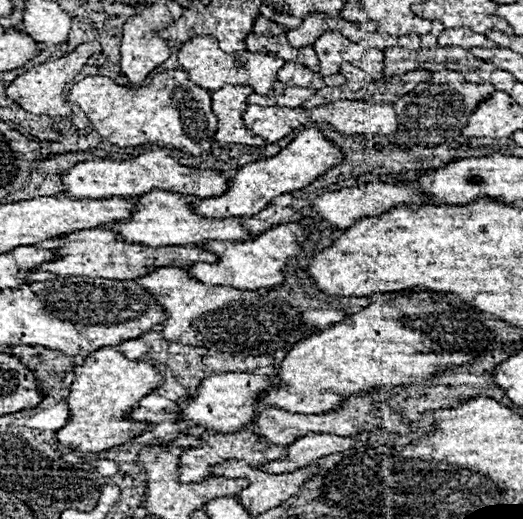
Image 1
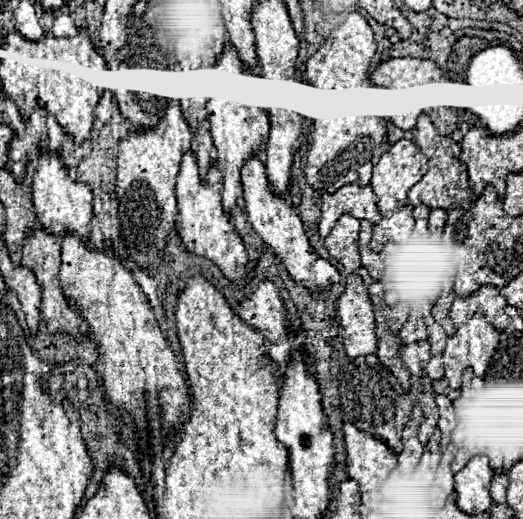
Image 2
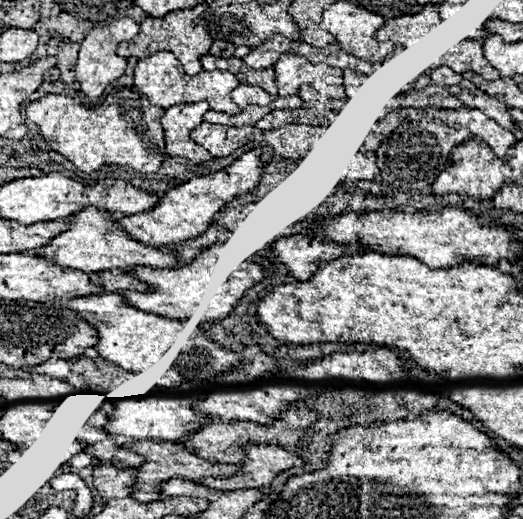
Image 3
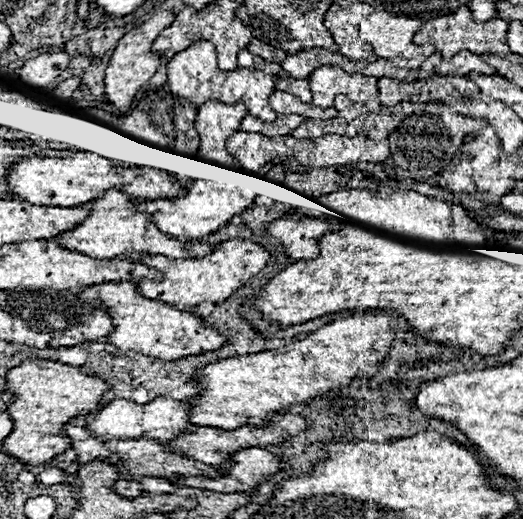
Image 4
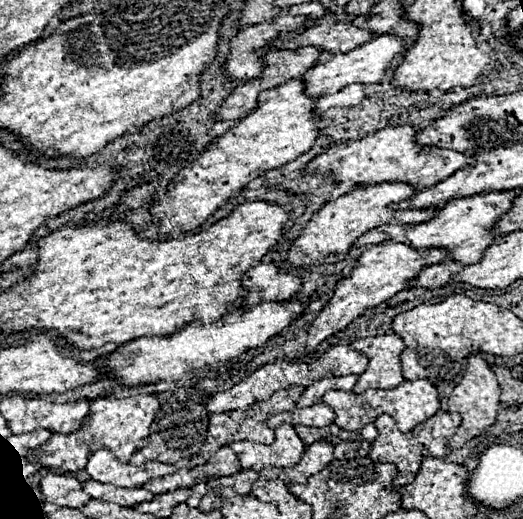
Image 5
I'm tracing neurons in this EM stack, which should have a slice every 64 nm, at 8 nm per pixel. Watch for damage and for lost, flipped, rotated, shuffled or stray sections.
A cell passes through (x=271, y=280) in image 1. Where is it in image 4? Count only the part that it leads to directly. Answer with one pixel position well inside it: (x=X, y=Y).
(x=230, y=266)

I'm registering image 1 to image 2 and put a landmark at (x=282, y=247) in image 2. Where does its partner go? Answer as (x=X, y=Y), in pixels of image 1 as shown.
(x=269, y=185)

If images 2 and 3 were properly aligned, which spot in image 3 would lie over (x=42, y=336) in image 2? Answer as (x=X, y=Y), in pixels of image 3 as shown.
(x=329, y=452)

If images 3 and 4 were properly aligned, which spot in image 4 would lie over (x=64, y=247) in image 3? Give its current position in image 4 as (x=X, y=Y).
(x=99, y=233)

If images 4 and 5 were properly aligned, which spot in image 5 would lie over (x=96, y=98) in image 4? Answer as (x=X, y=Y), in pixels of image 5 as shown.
(x=501, y=368)

